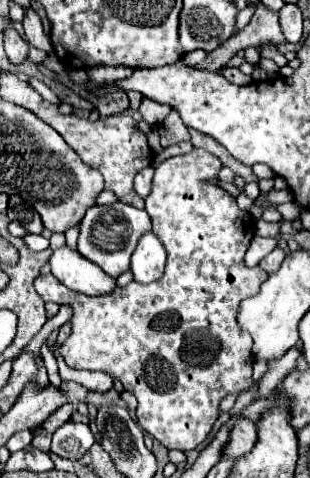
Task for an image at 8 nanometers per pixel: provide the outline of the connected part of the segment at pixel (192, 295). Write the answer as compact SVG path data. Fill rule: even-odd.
M209 151L177 155L155 167L153 187L145 199L145 211L153 221L153 231L167 249L167 265L161 279L147 285L133 281L127 287L115 287L113 293L105 297L75 293L51 273L35 279L35 289L43 301L59 305L69 303L73 307L73 331L59 349L65 363L71 369L103 371L111 379L119 379L125 391L133 393L139 401L137 421L141 429L153 435L163 447L183 453L195 449L211 433L213 423L221 413L219 403L225 395L245 393L253 385L253 343L249 333L241 329L237 313L243 299L259 293L267 273L261 267L249 269L243 263L245 251L255 237L255 221L237 207L235 199L225 189L219 187L217 173L221 167L221 161Z

